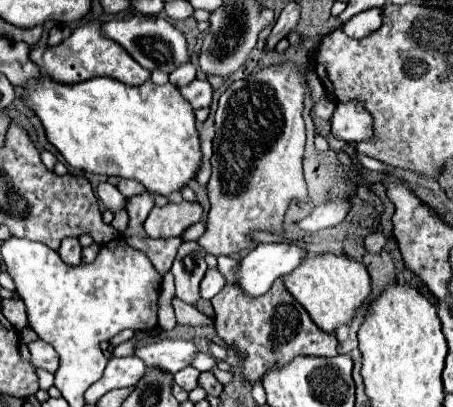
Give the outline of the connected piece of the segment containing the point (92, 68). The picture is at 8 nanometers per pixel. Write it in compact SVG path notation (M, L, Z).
M86 23L80 25L78 29L72 31L68 39L64 39L56 47L34 47L30 51L30 59L40 67L42 75L58 81L58 83L80 83L92 77L114 77L126 85L142 85L148 77L150 71L138 65L118 43L106 39L100 33L100 23Z

